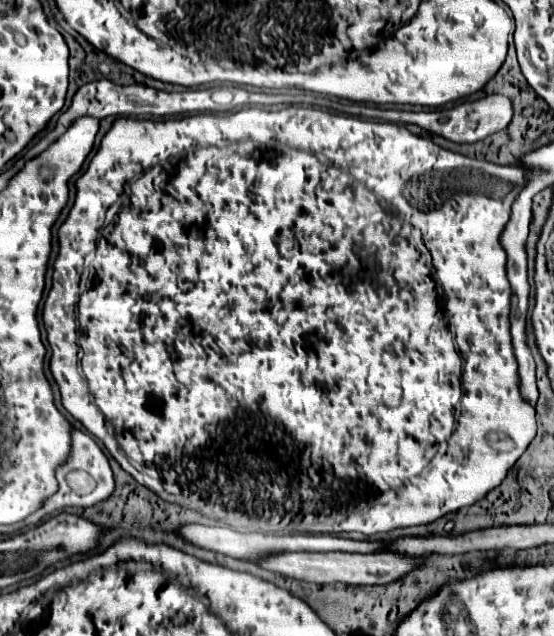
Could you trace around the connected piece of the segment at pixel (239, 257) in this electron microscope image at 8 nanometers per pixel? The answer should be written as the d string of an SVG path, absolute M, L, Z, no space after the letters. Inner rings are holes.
M278 104L278 105L274 105L274 106L257 106L257 107L250 107L250 106L249 106L249 107L244 107L244 108L242 108L242 109L241 109L241 110L238 110L238 111L234 111L234 112L221 112L221 111L220 111L220 112L208 112L208 110L206 110L206 112L198 112L198 113L194 113L194 114L178 114L178 116L164 116L164 118L169 118L169 117L170 117L170 118L172 118L172 119L173 119L173 118L174 118L174 119L175 119L175 120L162 120L162 122L154 122L154 120L155 120L155 119L156 119L156 120L157 120L157 119L160 119L160 116L125 116L125 117L136 117L136 118L142 118L142 119L144 119L144 120L132 120L132 118L118 118L118 120L116 120L116 122L114 122L114 124L112 124L112 128L110 128L110 130L108 130L108 134L106 134L106 136L104 136L104 140L102 140L102 144L100 144L100 148L98 148L98 152L96 152L96 154L94 154L94 158L92 158L92 160L90 160L90 164L88 164L88 170L86 170L86 172L84 172L84 174L82 174L82 176L80 176L80 178L78 178L78 180L76 180L76 200L74 200L74 206L72 206L72 210L70 210L70 214L68 214L68 218L66 218L66 220L64 220L64 224L62 224L62 226L60 226L60 228L58 228L58 258L56 258L56 262L54 262L54 274L52 274L52 288L50 288L50 292L48 292L48 298L46 298L46 302L44 302L44 312L42 312L42 322L44 322L44 328L46 328L46 334L48 334L48 336L46 336L46 338L48 338L48 344L50 344L50 348L52 348L52 356L50 356L50 372L52 372L52 376L54 376L54 380L56 380L56 384L58 384L58 388L60 388L60 398L62 398L62 406L64 406L64 408L66 408L66 410L68 410L68 412L70 412L70 414L72 414L72 416L74 416L74 418L76 418L76 420L78 420L78 422L82 422L82 426L84 426L84 428L86 428L86 430L88 430L88 432L90 432L90 434L92 434L92 436L96 436L96 438L98 438L98 440L102 440L102 442L104 442L104 446L106 446L106 450L108 450L108 452L110 452L110 454L112 454L112 456L114 456L114 460L116 460L116 462L118 462L118 464L120 464L120 466L122 466L122 468L124 468L124 470L126 470L126 472L128 472L128 474L130 474L130 476L132 476L132 478L134 478L134 480L136 480L136 482L142 482L142 484L144 484L144 486L148 486L148 488L154 488L154 490L152 490L152 492L156 492L156 494L158 494L158 496L160 496L160 498L162 498L162 500L166 500L166 502L174 502L174 504L180 504L180 506L184 506L184 508L190 508L190 510L196 510L196 512L200 512L200 514L204 514L204 516L208 516L208 518L212 518L212 520L222 520L222 522L226 522L226 524L228 524L228 526L234 526L234 528L238 528L238 530L248 530L248 532L262 532L262 534L268 534L268 532L298 532L298 534L308 534L308 532L312 532L312 530L316 530L316 532L328 532L328 534L338 534L338 532L362 532L362 534L366 534L366 536L372 536L372 534L380 534L380 532L390 532L390 530L396 530L396 528L410 528L410 526L420 526L420 524L430 524L430 522L434 522L434 520L438 520L438 518L440 518L440 516L444 516L444 514L448 514L448 512L456 512L456 510L458 510L458 508L464 508L464 506L472 506L472 504L474 504L474 502L478 502L478 500L482 500L482 498L484 498L484 496L486 496L486 494L488 494L488 492L490 492L490 490L492 490L492 488L496 488L496 486L498 486L498 484L500 484L500 482L502 482L502 480L504 480L504 478L506 478L506 474L508 474L508 470L510 470L510 468L512 468L512 466L514 466L514 462L516 462L516 460L518 460L518 458L520 458L520 456L522 456L522 452L524 452L524 450L526 450L526 448L528 448L528 444L530 444L530 440L532 440L532 438L534 438L534 432L536 432L536 420L534 420L534 408L532 408L532 406L530 406L530 404L526 404L526 402L524 402L524 400L522 400L522 398L520 398L520 396L518 396L518 372L516 372L516 368L518 368L518 364L516 364L516 360L514 360L514 350L512 350L512 344L510 344L510 322L508 322L508 312L510 312L510 284L508 284L508 280L506 280L506 252L504 252L504 250L502 250L502 246L500 246L500 242L498 242L498 236L500 236L500 232L502 232L502 228L504 228L504 224L506 224L506 220L508 220L508 218L510 218L510 206L512 206L512 204L514 204L514 200L516 200L516 196L518 196L518 190L522 190L522 184L524 184L524 180L522 180L522 176L524 176L524 172L522 172L522 168L518 168L518 166L500 166L500 164L494 164L494 162L486 162L486 160L476 160L476 158L468 158L468 156L462 156L462 154L454 154L454 152L450 152L450 150L444 150L444 148L440 148L440 146L438 146L438 144L434 144L434 142L432 142L432 140L430 140L430 138L422 138L422 136L414 136L414 134L412 134L412 132L408 132L408 129L407 129L407 128L406 128L406 127L405 127L405 126L404 126L404 125L401 125L401 124L398 124L398 123L392 123L392 122L378 122L378 121L372 121L372 120L360 120L360 118L355 118L355 117L352 117L352 116L349 116L349 115L341 115L341 113L340 113L340 114L339 114L339 113L338 113L338 114L334 114L334 113L333 113L333 114L332 114L332 113L331 113L331 114L330 114L330 112L326 112L326 110L322 110L322 109L321 109L321 106L316 106L316 104ZM318 156L322 156L322 158L328 158L328 160L326 160L326 164L322 164L322 162L320 162L320 160L318 160ZM128 180L132 180L132 184L130 184L130 194L128 194L128 198L126 198L126 202L122 202L122 206L120 206L120 210L118 210L118 214L114 214L114 218L112 218L112 220L110 220L110 224L106 224L106 226L102 226L102 220L104 220L104 218L106 218L106 210L108 210L108 208L110 208L110 206L112 206L112 202L116 202L116 198L118 198L118 196L120 196L120 194L122 194L122 190L124 190L124 184L126 184L126 182L128 182ZM392 204L394 204L394 206L396 206L396 208L398 208L398 212L400 212L400 214L402 214L402 216L404 216L404 218L406 218L406 220L408 220L408 222L406 222L406 220L398 220L398 218L396 218L396 216L398 216L398 212L394 212L394 206L392 206ZM414 228L418 228L418 230L420 230L420 232L422 232L422 240L424 240L424 246L426 246L426 248L424 248L424 250L422 250L422 248L420 248L420 246L418 246L418 244L416 244L416 242L414 242L414 236L412 236L412 232L414 232ZM92 250L94 250L94 252L96 252L96 254L94 254L94 260L92 260L92 264L90 264L90 268L92 268L92 270L98 270L98 272L92 272L92 274L94 274L94 276L90 276L90 282L88 282L88 288L86 288L86 290L84 290L84 292L82 292L82 294L80 294L80 290L78 290L78 278L80 278L80 274L82 274L82 264L84 264L84 258L86 258L86 254L88 254L88 252L92 252ZM76 304L78 304L78 308L80 308L80 314L77 314L77 315L75 315L75 314L76 314L76 313L75 313L75 311L74 311L74 310L75 310L75 306L76 306ZM446 444L448 444L448 448L446 448L446 452L442 452L442 456L440 456L440 458L436 458L436 454L438 454L438 452L440 452L440 448L442 448L442 446L446 446ZM244 474L246 474L246 480L248 480L248 486L250 486L250 490L248 490L248 492L246 492L246 494L244 494L244 492L240 492L240 494L234 494L234 490L232 490L232 492L230 492L230 490L228 490L228 488L230 488L230 480L234 480L234 482L236 482L236 484L238 484L238 482L242 482L242 476L244 476Z

